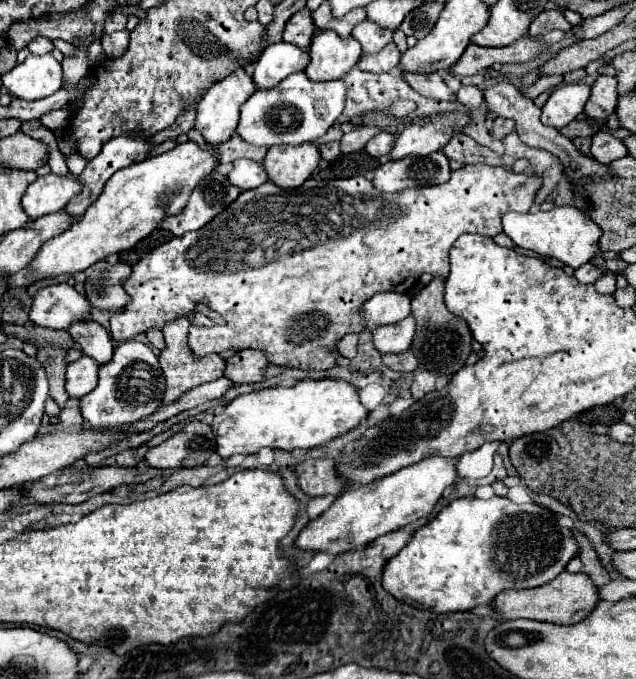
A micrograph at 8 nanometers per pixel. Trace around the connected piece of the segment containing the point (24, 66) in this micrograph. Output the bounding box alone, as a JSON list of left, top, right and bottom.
[2,54,62,100]

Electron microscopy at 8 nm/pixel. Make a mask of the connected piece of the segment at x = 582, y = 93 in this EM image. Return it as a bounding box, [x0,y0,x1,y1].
[542,84,590,128]

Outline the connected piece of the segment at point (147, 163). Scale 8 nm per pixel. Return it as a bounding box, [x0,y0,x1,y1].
[30,140,218,280]

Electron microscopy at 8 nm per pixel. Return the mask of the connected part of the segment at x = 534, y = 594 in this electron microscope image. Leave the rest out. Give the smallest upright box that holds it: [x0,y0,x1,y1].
[492,572,600,624]

